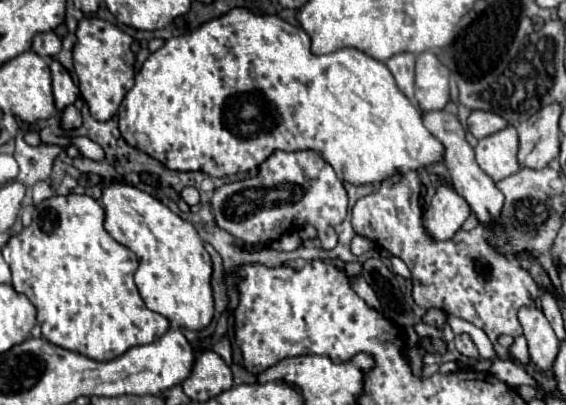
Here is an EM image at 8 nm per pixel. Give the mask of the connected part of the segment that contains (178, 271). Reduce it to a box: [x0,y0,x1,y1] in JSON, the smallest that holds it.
[102,182,214,330]

